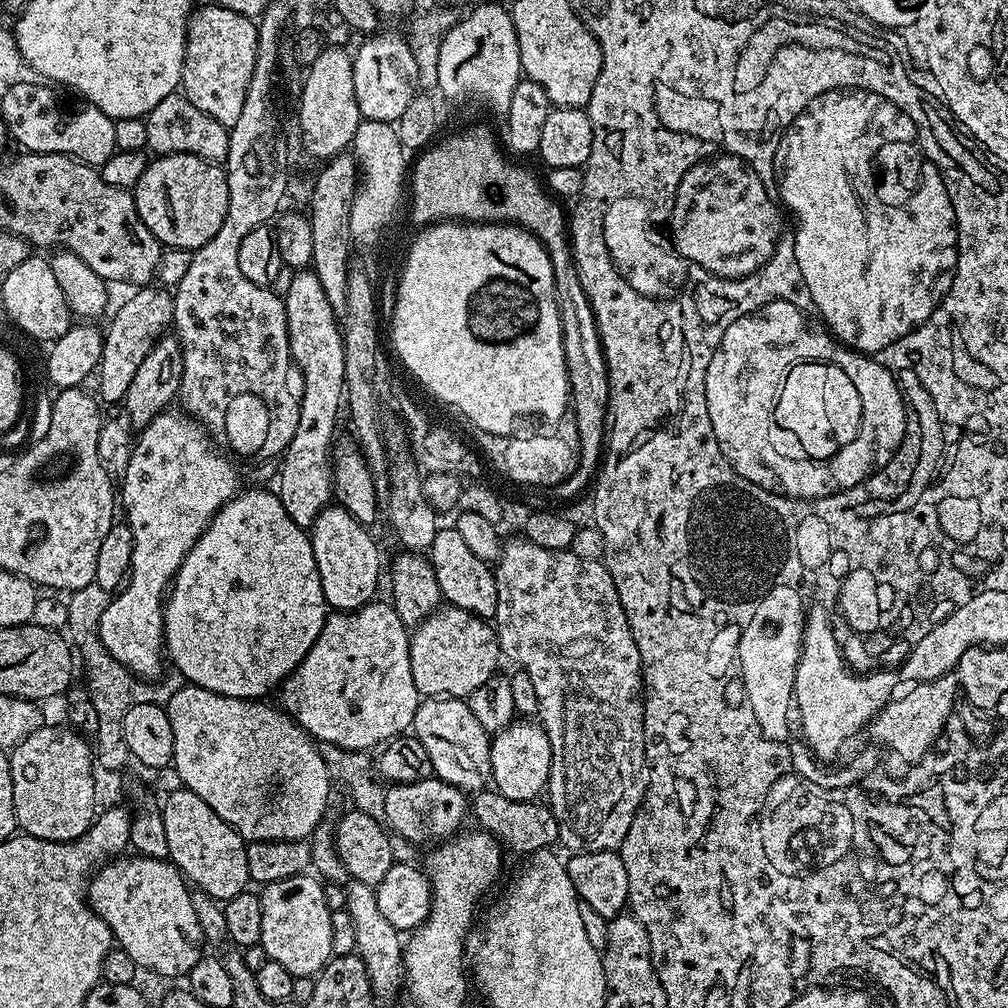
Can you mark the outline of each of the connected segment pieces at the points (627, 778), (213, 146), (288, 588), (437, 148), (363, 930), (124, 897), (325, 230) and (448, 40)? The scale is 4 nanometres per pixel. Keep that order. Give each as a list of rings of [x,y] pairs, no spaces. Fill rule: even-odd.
[[[517,538],[503,545],[500,558],[495,561],[496,593],[498,606],[494,617],[496,637],[500,643],[500,651],[505,657],[513,660],[515,667],[530,676],[534,682],[538,696],[538,720],[544,725],[552,747],[552,769],[548,775],[546,800],[558,822],[560,831],[559,843],[565,844],[569,853],[577,852],[611,852],[619,849],[620,843],[628,837],[630,826],[640,811],[646,787],[646,761],[644,759],[644,697],[642,695],[642,669],[638,646],[634,642],[634,634],[628,625],[626,614],[622,610],[622,602],[618,598],[618,590],[610,578],[608,568],[599,560],[583,560],[570,550],[546,550],[542,546],[534,546],[534,542]]]
[[[183,94],[162,98],[162,102],[158,102],[158,106],[154,106],[154,110],[148,112],[144,125],[148,148],[154,150],[153,153],[161,156],[190,154],[213,162],[224,162],[228,159],[230,150],[228,129],[222,122],[210,118],[206,110],[198,110],[198,106],[194,106],[194,102],[190,102]]]
[[[252,488],[249,492],[237,491],[232,499],[225,502],[214,514],[214,518],[206,526],[206,530],[194,542],[194,546],[186,554],[182,566],[176,571],[176,575],[170,585],[170,591],[166,596],[164,606],[164,646],[167,659],[172,659],[172,664],[177,673],[187,683],[196,684],[206,690],[214,690],[223,696],[233,696],[243,700],[264,698],[268,691],[279,689],[288,676],[306,658],[310,646],[314,646],[314,638],[324,625],[325,616],[330,609],[324,602],[320,575],[318,574],[318,562],[314,562],[314,550],[312,549],[312,537],[303,528],[299,528],[286,514],[286,506],[282,506],[279,495],[275,491],[267,492],[264,488]]]
[[[464,128],[461,130],[461,132],[456,132],[453,134],[453,136],[446,137],[445,140],[443,140],[443,138],[437,139],[435,143],[423,149],[423,151],[421,151],[417,156],[420,157],[417,158],[416,165],[413,163],[410,168],[410,194],[412,190],[412,220],[414,223],[420,224],[416,226],[427,226],[433,222],[440,221],[519,224],[520,227],[532,233],[533,236],[538,237],[540,240],[540,245],[548,252],[548,257],[551,259],[552,269],[554,270],[554,278],[556,279],[556,290],[558,293],[560,314],[566,314],[566,322],[568,322],[568,320],[574,320],[574,322],[577,322],[574,324],[574,326],[585,326],[584,334],[588,334],[588,326],[586,326],[585,321],[582,319],[581,312],[582,310],[585,311],[585,309],[588,308],[588,296],[582,291],[582,289],[580,289],[578,283],[578,269],[570,247],[570,228],[566,223],[566,212],[564,216],[563,210],[560,209],[560,207],[562,207],[561,201],[559,199],[553,198],[550,195],[547,187],[545,187],[545,185],[542,183],[541,177],[539,180],[539,178],[536,177],[534,173],[527,172],[527,170],[524,169],[520,164],[511,164],[511,162],[507,160],[509,157],[506,155],[505,149],[498,143],[497,137],[496,140],[494,137],[492,137],[492,132],[488,128]]]
[[[328,846],[328,848],[317,847],[313,851],[312,868],[327,883],[339,884],[343,887],[345,894],[343,911],[348,912],[354,922],[355,955],[360,956],[366,966],[372,996],[380,1006],[394,1003],[396,995],[402,992],[402,933],[394,926],[390,926],[390,922],[378,911],[378,898],[373,885],[351,879],[346,866],[340,861],[340,855],[332,846]]]
[[[139,854],[121,855],[119,858],[107,863],[103,868],[99,869],[89,879],[88,890],[86,893],[86,899],[90,907],[99,914],[102,918],[102,922],[106,922],[106,926],[112,931],[115,943],[122,950],[126,950],[126,954],[130,954],[130,958],[134,958],[137,969],[143,970],[144,968],[148,972],[157,972],[160,976],[180,976],[180,978],[187,977],[188,971],[190,971],[197,962],[200,961],[202,955],[202,949],[200,949],[200,943],[204,940],[204,932],[200,929],[200,916],[196,913],[196,904],[192,901],[192,896],[189,885],[186,883],[183,876],[180,875],[180,869],[175,864],[168,860],[155,860],[149,856],[141,856]]]
[[[345,150],[332,157],[323,165],[324,168],[316,176],[312,184],[312,212],[310,219],[314,245],[314,254],[310,265],[311,271],[318,274],[322,282],[322,290],[330,301],[337,318],[346,314],[347,276],[350,269],[348,259],[352,256],[354,243],[350,230],[351,204],[354,202],[358,181],[361,179],[360,170],[351,151]]]
[[[480,4],[469,16],[461,15],[452,29],[442,38],[442,50],[438,50],[438,82],[436,88],[448,100],[456,104],[485,104],[492,112],[507,114],[510,98],[514,98],[514,86],[522,79],[518,34],[514,30],[512,13],[500,4]]]

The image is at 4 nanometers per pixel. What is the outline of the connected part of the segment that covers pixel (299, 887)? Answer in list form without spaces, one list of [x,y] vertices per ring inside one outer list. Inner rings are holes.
[[[301,874],[282,878],[282,882],[270,882],[259,889],[262,914],[259,944],[266,950],[268,959],[278,962],[278,966],[286,966],[292,977],[315,977],[333,957],[330,946],[333,911],[326,906],[324,887],[315,875]]]

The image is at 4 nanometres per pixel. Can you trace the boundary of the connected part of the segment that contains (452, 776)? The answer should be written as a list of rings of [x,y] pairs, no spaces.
[[[430,696],[421,699],[414,714],[411,731],[418,742],[426,746],[435,779],[445,780],[465,794],[475,794],[489,783],[492,775],[490,733],[482,730],[478,718],[474,718],[470,706],[463,699],[454,696]]]

